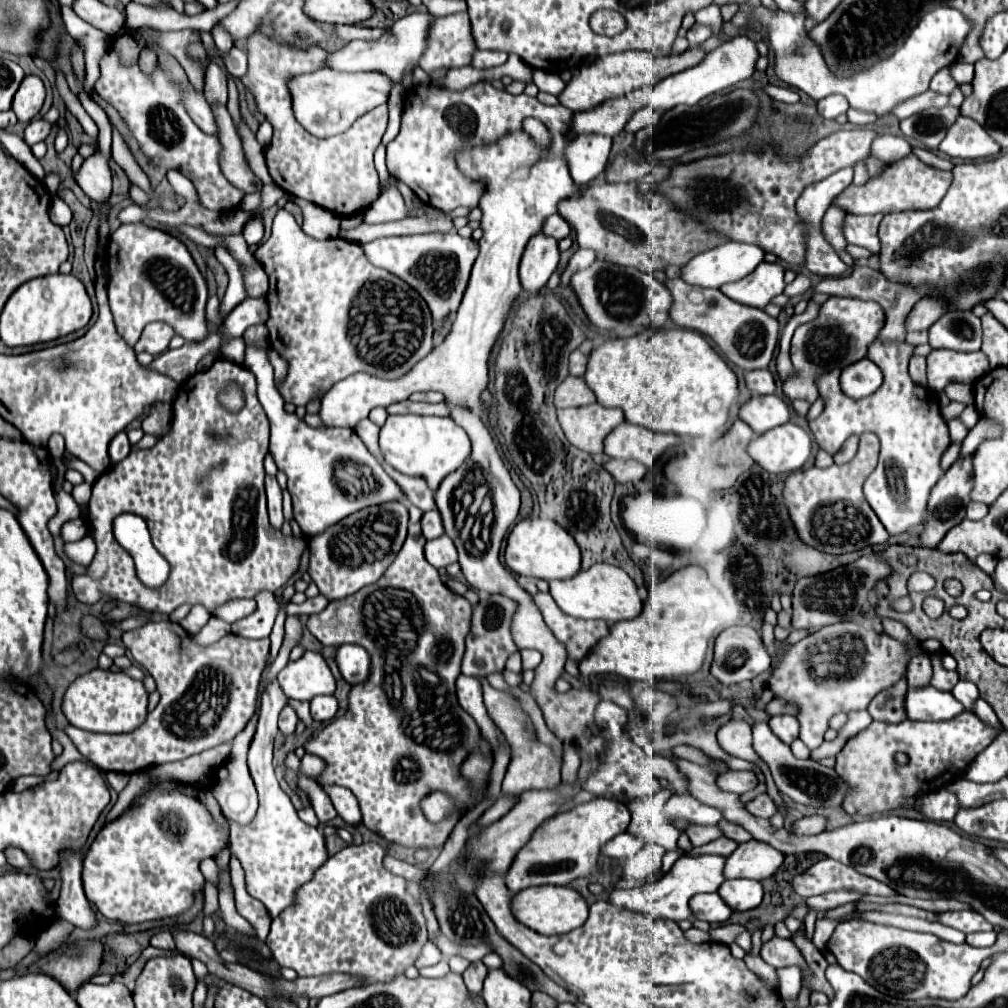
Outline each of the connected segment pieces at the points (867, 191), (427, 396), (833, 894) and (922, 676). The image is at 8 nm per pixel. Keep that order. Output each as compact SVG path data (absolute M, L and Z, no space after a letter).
M907 155L899 163L893 163L887 167L887 171L881 177L869 179L863 187L847 187L835 203L853 215L875 215L875 213L893 213L905 210L933 209L943 195L947 193L951 185L951 171L941 171L925 165L915 155Z
M427 391L427 393L413 393L409 397L411 401L427 401L427 403L439 403L443 401L443 395L439 391Z
M839 889L839 891L829 891L825 895L817 895L817 897L809 897L807 905L809 905L809 915L805 919L805 931L813 933L815 931L815 915L845 903L855 903L863 897L863 893L855 893L853 889Z
M917 653L911 657L907 665L907 681L911 687L929 685L931 679L931 661L927 653Z

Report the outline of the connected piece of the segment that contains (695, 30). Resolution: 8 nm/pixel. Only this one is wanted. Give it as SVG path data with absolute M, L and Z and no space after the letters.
M695 23L695 25L687 31L687 41L689 41L689 45L691 45L691 47L697 47L697 45L705 43L711 35L713 35L713 33L711 33L711 29L709 29L709 27Z

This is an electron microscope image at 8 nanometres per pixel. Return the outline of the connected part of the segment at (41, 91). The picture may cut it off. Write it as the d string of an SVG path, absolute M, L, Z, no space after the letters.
M25 75L19 91L13 97L13 111L19 121L29 123L43 107L45 101L45 87L43 81L35 75Z

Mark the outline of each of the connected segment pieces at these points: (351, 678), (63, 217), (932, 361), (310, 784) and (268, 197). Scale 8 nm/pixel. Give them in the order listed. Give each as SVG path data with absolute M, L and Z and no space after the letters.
M341 645L337 649L335 661L349 685L363 683L371 675L371 657L361 645Z
M59 197L53 199L51 209L49 209L49 215L51 215L51 221L57 223L57 225L61 225L61 227L63 227L63 225L69 225L69 221L71 221L71 209L69 209L67 203L61 201Z
M939 349L939 351L931 351L927 357L927 379L929 379L929 387L933 387L933 389L943 389L943 385L947 385L951 381L975 383L985 373L987 373L987 355L983 351L963 353L963 351Z
M301 777L299 785L301 785L301 789L307 791L307 795L311 795L313 809L315 809L315 815L319 819L319 825L325 825L325 823L331 821L331 817L337 817L337 811L335 811L331 799L321 791L319 785L315 785L315 781L311 781L307 777Z
M263 185L263 197L261 197L261 207L257 209L257 211L253 211L253 213L261 213L261 211L265 211L267 207L271 207L271 205L275 205L281 197L283 197L285 193L279 189L279 187L273 187L273 185Z

